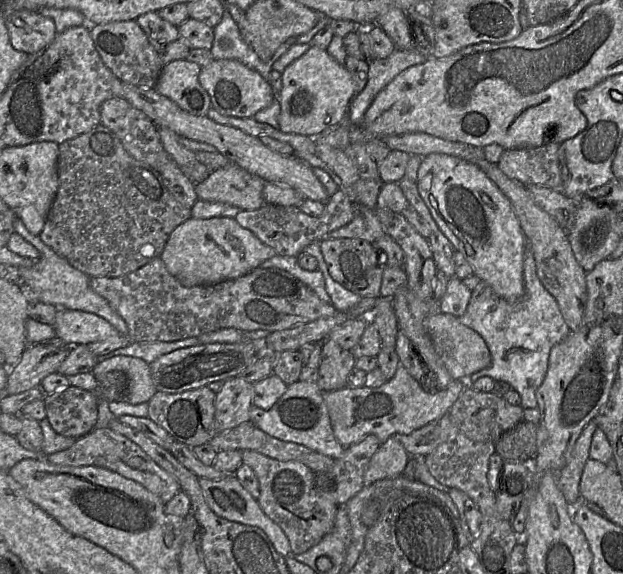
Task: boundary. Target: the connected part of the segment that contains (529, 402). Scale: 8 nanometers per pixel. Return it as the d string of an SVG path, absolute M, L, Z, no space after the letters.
M527 246L524 254L523 265L524 295L515 302L508 301L498 296L493 288L485 281L481 280L472 291L471 299L466 312L459 317L465 326L473 329L485 340L490 353L491 364L468 377L466 382L471 385L481 377L491 377L495 381L508 382L512 389L516 390L521 397L521 407L523 409L534 409L537 407L536 391L543 382L547 370L551 349L562 342L571 332L564 321L556 299L545 289L536 272L534 254Z

